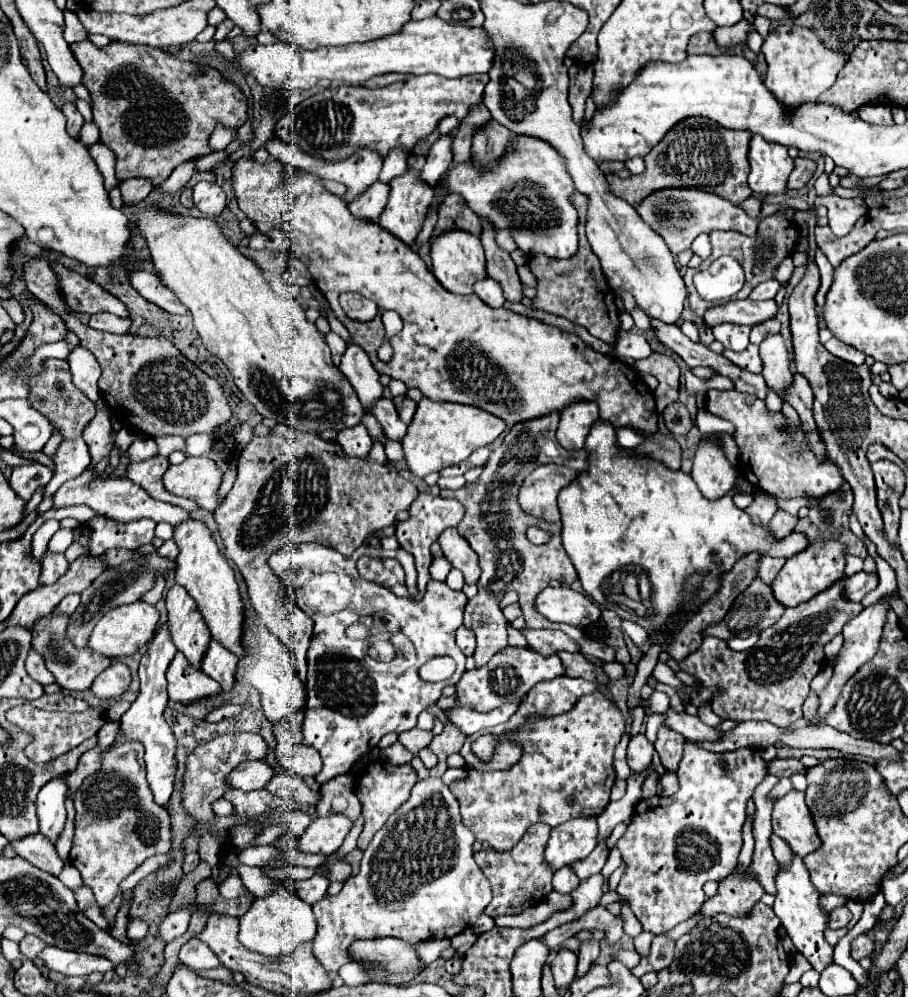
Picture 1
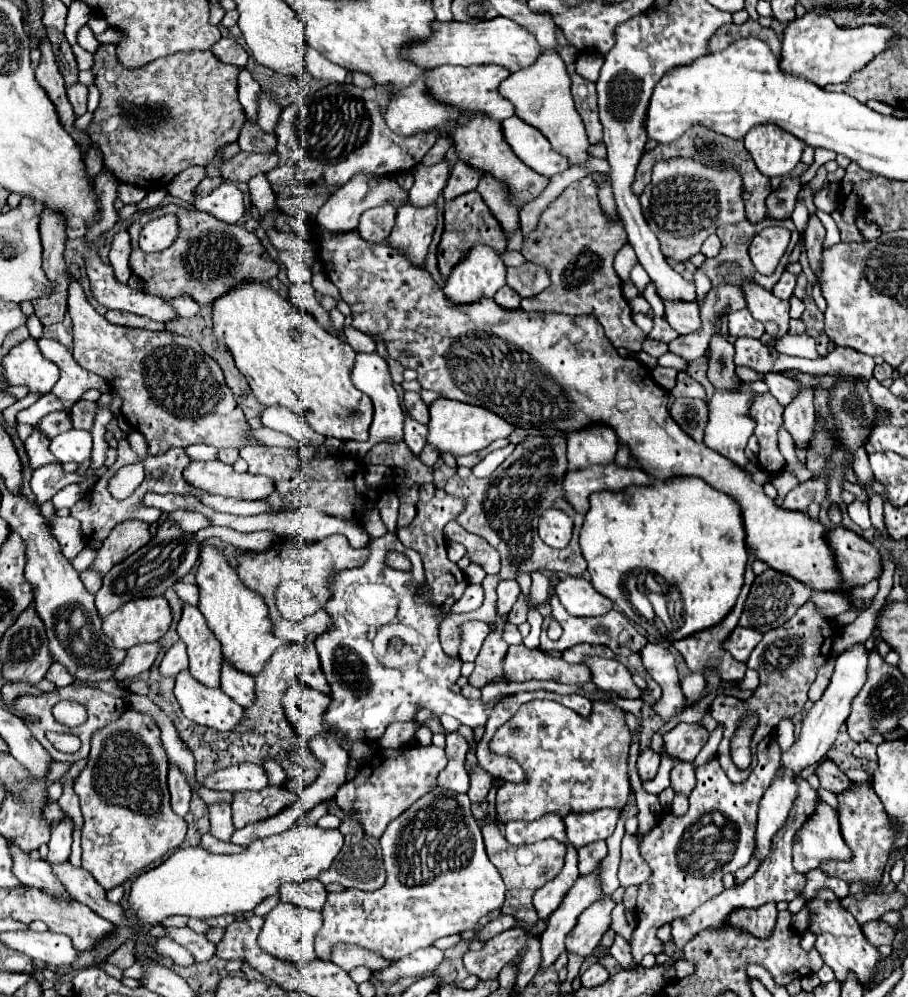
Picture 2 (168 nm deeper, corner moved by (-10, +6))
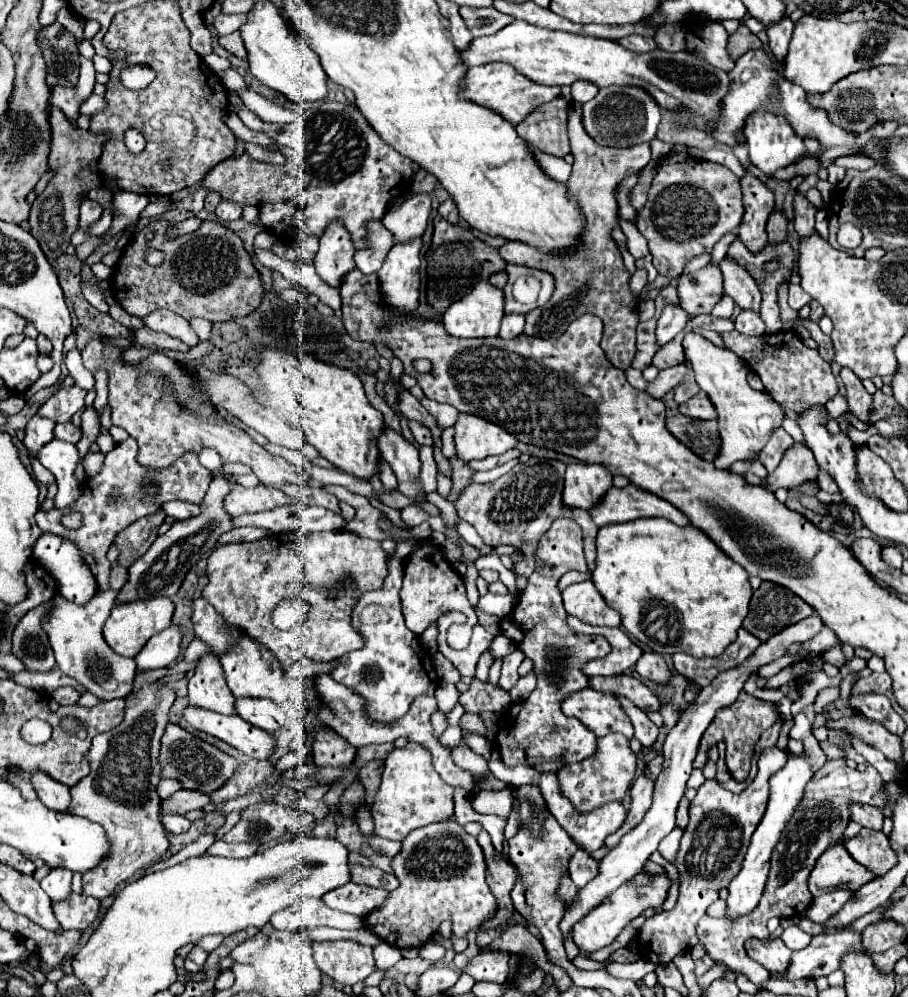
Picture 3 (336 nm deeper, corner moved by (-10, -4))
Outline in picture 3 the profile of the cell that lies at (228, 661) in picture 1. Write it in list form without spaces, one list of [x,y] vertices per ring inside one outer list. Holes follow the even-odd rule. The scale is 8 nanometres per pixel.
[[[236,698],[234,708],[236,714],[252,726],[258,726],[266,732],[274,732],[278,728],[274,702],[270,702],[268,698]]]

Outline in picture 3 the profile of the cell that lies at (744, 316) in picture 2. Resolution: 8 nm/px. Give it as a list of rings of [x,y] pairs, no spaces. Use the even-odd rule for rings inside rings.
[[[742,310],[742,312],[736,316],[734,324],[736,324],[736,330],[742,332],[742,334],[746,334],[746,336],[756,336],[756,338],[758,338],[758,336],[764,334],[764,322],[762,322],[760,316],[758,316],[756,312],[752,312],[752,310]]]

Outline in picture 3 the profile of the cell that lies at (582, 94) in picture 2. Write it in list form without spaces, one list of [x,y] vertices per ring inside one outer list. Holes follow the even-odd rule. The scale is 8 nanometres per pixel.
[[[572,102],[568,110],[568,134],[570,134],[570,148],[574,154],[572,176],[566,182],[568,198],[574,200],[586,224],[582,234],[578,236],[578,244],[564,250],[546,254],[524,242],[506,242],[500,248],[500,256],[512,264],[526,264],[528,268],[540,268],[554,276],[556,290],[552,298],[542,306],[534,308],[526,314],[526,328],[524,334],[538,336],[538,338],[558,338],[566,332],[568,324],[582,316],[582,314],[596,314],[604,322],[604,338],[602,350],[606,358],[616,368],[628,368],[636,354],[636,326],[638,326],[638,310],[636,310],[636,296],[630,294],[628,280],[630,274],[624,268],[622,254],[618,244],[612,238],[612,230],[618,228],[618,206],[616,206],[616,186],[618,182],[628,176],[640,172],[650,162],[648,144],[638,144],[626,150],[598,146],[582,126],[582,104]]]

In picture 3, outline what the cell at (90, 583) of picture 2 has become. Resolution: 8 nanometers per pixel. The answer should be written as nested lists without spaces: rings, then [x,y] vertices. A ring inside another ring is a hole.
[[[112,568],[110,572],[110,590],[120,590],[120,586],[126,582],[126,568]]]

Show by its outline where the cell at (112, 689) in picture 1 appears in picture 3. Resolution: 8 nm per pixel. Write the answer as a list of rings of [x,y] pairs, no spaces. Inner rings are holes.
[[[170,626],[160,634],[152,636],[140,650],[140,654],[134,658],[138,672],[170,666],[170,662],[174,662],[176,656],[180,654],[180,638],[182,632],[178,626]]]

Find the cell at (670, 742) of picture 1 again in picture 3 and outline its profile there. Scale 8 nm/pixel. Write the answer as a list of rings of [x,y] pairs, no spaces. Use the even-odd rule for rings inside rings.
[[[684,796],[678,806],[678,812],[676,812],[676,826],[680,826],[680,828],[686,828],[686,824],[688,824],[688,806],[690,806],[690,800]]]

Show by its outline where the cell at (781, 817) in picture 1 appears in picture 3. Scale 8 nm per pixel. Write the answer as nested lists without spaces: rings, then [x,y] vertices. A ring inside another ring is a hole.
[[[838,842],[838,846],[830,846],[830,850],[818,858],[814,870],[810,872],[808,886],[812,896],[820,896],[838,888],[858,890],[872,878],[874,874],[854,862],[854,858],[850,858],[850,854],[844,850],[844,844]]]

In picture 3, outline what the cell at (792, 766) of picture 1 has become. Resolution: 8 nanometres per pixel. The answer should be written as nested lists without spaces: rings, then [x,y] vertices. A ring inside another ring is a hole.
[[[854,802],[854,806],[850,806],[850,816],[852,816],[852,820],[858,822],[860,826],[882,828],[882,818],[884,818],[884,814],[882,814],[876,806],[858,806],[858,802]]]

